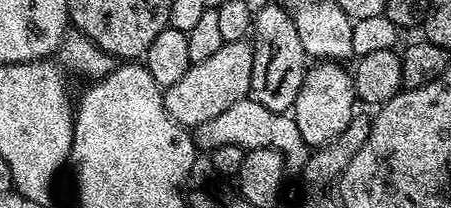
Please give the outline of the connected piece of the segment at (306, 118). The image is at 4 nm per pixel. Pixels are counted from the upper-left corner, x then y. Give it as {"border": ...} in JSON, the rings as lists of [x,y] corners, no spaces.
{"border":[[[317,62],[306,71],[303,78],[303,86],[299,88],[299,98],[295,98],[291,115],[310,149],[316,150],[337,140],[339,134],[351,126],[355,115],[353,107],[358,107],[359,101],[350,69],[345,67],[341,62]]]}

